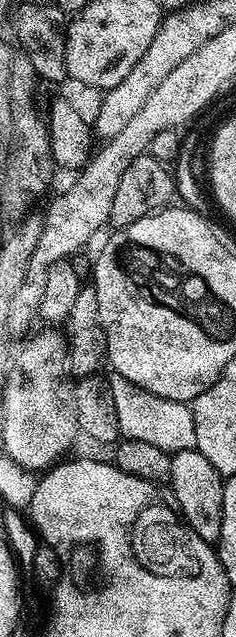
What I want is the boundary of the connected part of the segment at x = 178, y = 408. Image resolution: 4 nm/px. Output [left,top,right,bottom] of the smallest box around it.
[110,374,197,453]

